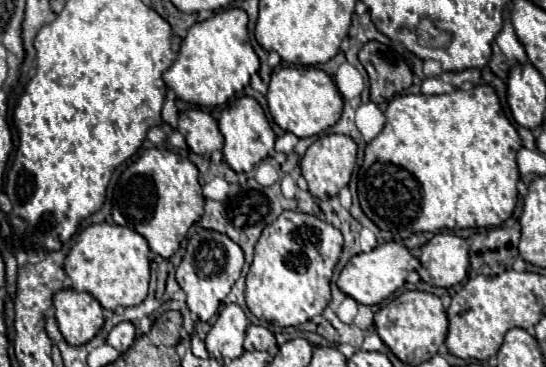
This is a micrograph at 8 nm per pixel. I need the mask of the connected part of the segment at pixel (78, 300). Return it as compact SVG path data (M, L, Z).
M71 288L59 290L53 296L53 308L59 330L71 346L87 344L105 324L103 308L91 294L81 294Z

